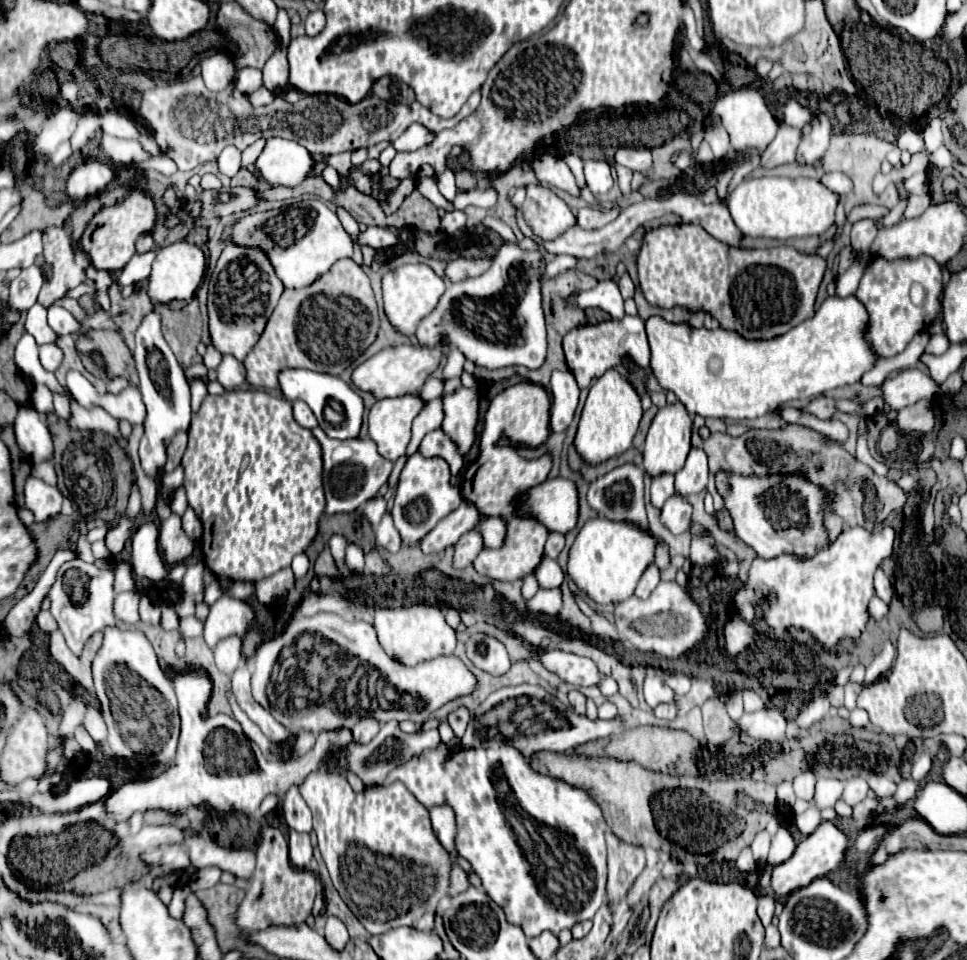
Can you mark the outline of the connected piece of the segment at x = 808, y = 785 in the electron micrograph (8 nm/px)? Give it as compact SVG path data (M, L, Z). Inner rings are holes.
M803 772L803 774L799 774L799 776L793 780L797 798L801 798L801 800L811 800L813 794L815 794L815 782L817 782L817 778L815 778L813 772Z

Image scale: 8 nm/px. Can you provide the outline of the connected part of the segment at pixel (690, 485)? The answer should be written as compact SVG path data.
M693 448L685 460L685 466L675 474L675 492L679 496L691 496L707 488L707 456L703 450Z

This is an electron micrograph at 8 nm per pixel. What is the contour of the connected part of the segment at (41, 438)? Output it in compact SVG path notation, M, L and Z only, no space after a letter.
M21 406L15 422L15 440L19 448L33 458L33 462L45 462L53 456L53 442L45 420L29 406Z

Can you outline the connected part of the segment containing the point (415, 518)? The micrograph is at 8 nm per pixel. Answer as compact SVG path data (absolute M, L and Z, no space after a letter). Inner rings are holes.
M419 452L407 458L395 492L395 504L391 510L393 524L401 534L405 546L417 546L419 540L429 534L435 524L451 514L463 502L459 488L451 486L449 482L449 464L441 458L423 458Z

